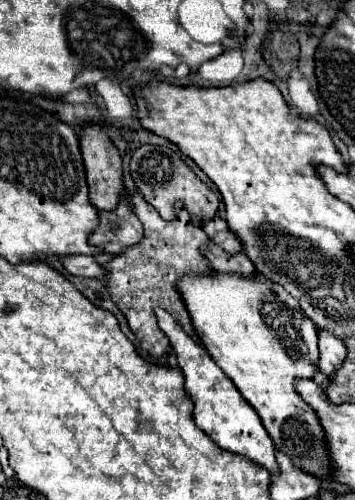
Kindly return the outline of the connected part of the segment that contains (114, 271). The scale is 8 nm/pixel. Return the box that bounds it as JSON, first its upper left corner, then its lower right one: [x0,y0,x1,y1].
[105,193,213,359]

